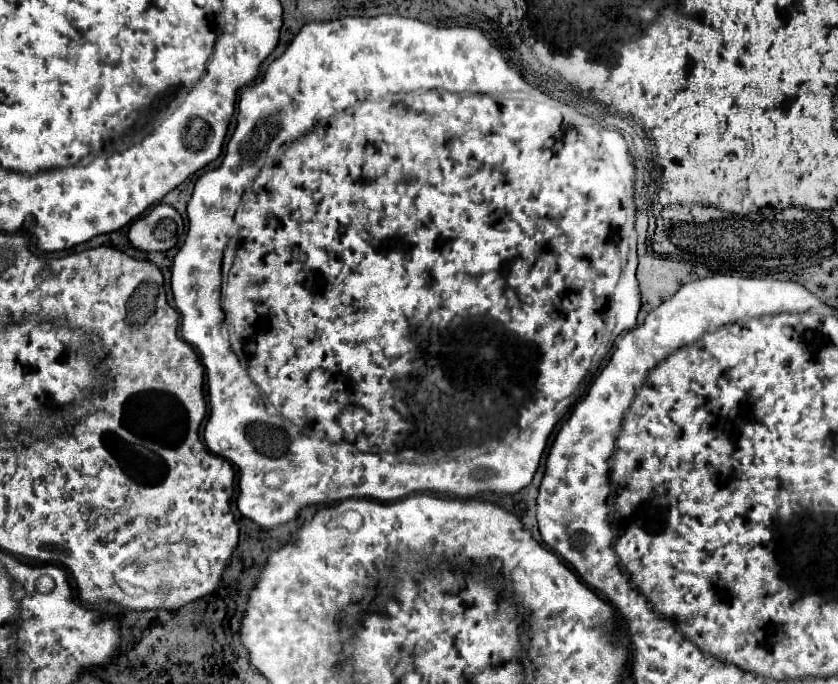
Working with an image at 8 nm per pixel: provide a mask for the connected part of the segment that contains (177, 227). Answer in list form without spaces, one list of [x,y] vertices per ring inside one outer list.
[[[157,204],[147,216],[131,224],[127,236],[139,252],[167,252],[177,246],[179,234],[183,234],[179,212],[167,204]]]

